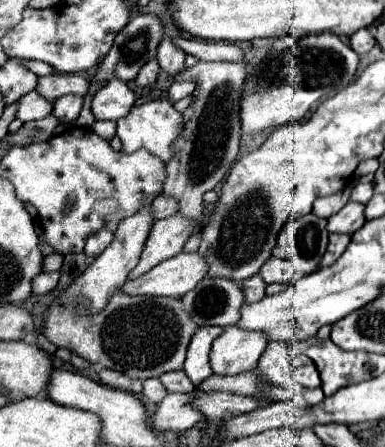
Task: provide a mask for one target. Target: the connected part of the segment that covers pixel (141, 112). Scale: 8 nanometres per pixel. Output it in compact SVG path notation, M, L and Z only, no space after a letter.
M165 97L147 101L143 105L135 105L129 115L125 115L123 119L117 121L117 137L123 143L123 151L135 153L137 149L147 149L151 155L159 157L165 163L173 155L171 143L179 137L181 131L183 131L183 115L179 111L175 111L175 107Z

